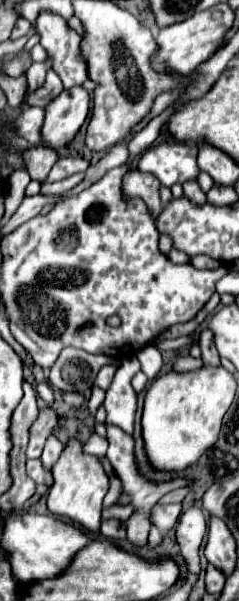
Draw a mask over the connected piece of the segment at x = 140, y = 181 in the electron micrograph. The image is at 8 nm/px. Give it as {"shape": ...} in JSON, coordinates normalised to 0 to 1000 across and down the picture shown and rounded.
{"shape":[[[552,283],[544,290],[527,290],[519,296],[519,323],[536,329],[603,329],[636,363],[653,366],[678,353],[678,336],[669,336],[669,303],[653,300],[653,293],[586,286],[586,283]]]}

